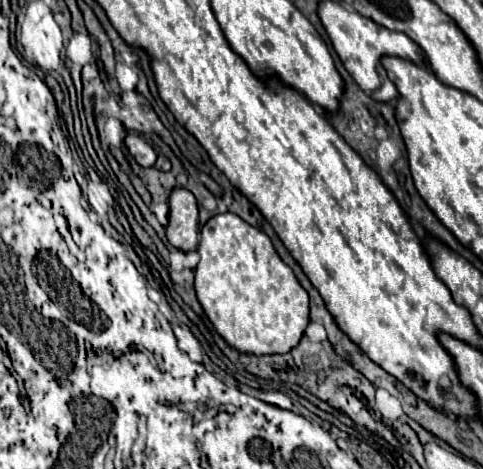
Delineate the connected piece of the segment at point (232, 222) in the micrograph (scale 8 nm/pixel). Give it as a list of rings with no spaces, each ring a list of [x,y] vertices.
[[[233,212],[215,214],[203,228],[199,240],[199,264],[195,268],[195,292],[207,318],[219,336],[243,354],[285,354],[295,348],[309,324],[309,296],[293,276],[293,270],[279,258],[269,236]]]

